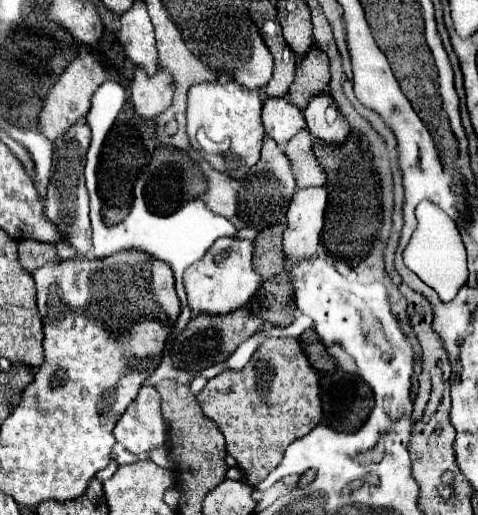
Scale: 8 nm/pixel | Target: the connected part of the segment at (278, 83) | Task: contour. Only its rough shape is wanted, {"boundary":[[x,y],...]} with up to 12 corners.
{"boundary":[[282,34],[264,36],[274,56],[274,74],[266,96],[286,96],[296,56]]}

